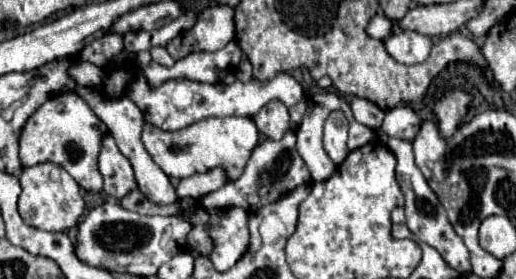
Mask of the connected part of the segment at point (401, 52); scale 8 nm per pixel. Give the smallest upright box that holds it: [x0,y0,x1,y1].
[384,31,432,65]

